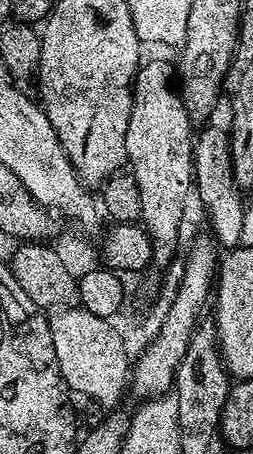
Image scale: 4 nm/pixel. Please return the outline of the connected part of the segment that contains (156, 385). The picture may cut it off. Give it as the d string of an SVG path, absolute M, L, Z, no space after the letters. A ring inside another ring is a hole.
M193 246L183 256L185 273L182 275L181 284L178 285L177 295L174 297L172 308L166 315L166 321L159 330L156 339L135 360L130 371L130 391L140 397L153 397L166 395L173 390L176 382L176 370L182 357L186 357L186 349L190 337L196 332L201 322L200 314L204 306L214 295L214 284L217 282L218 254L217 248Z

